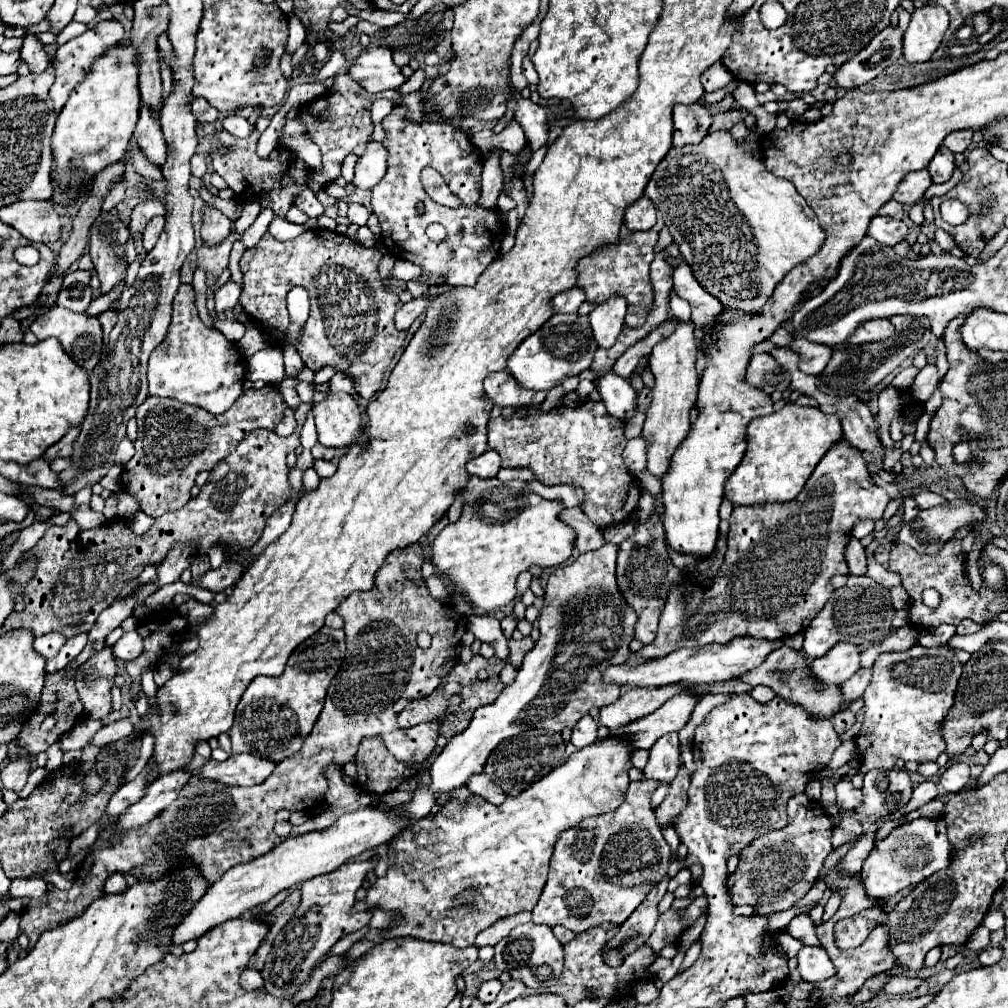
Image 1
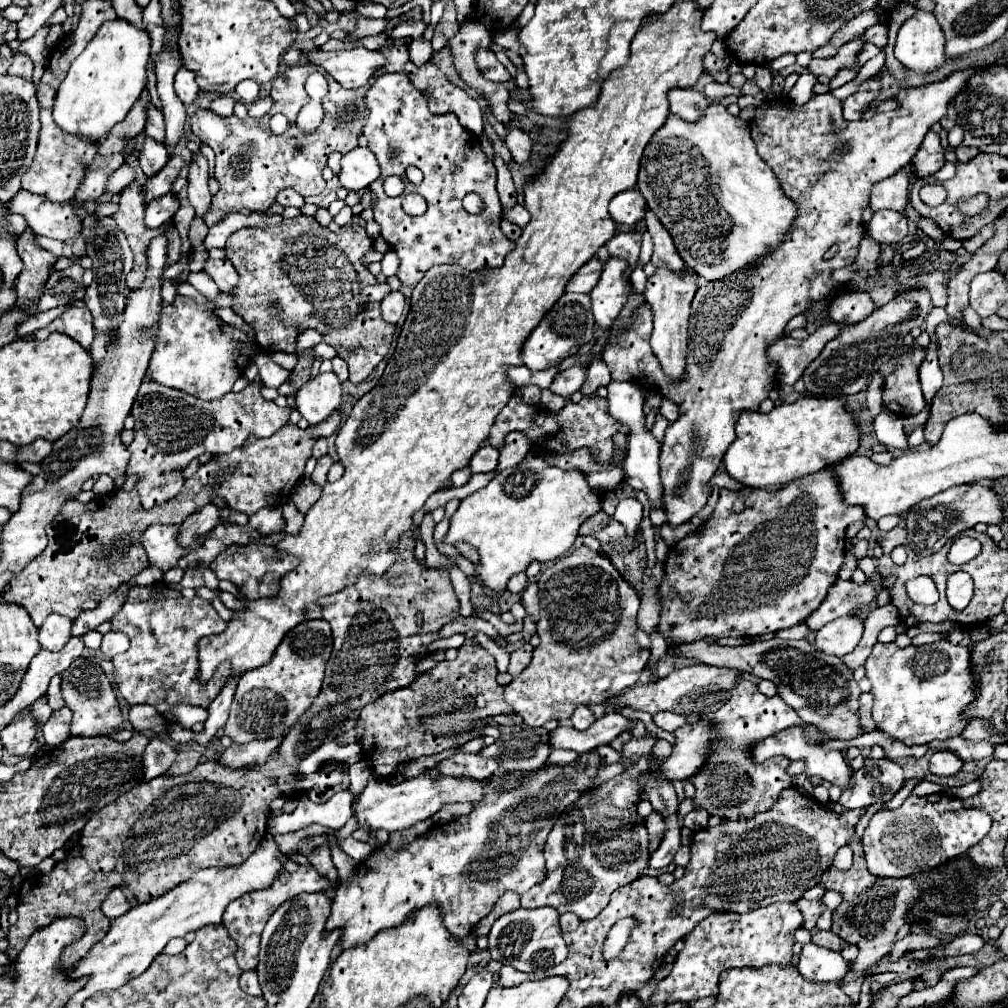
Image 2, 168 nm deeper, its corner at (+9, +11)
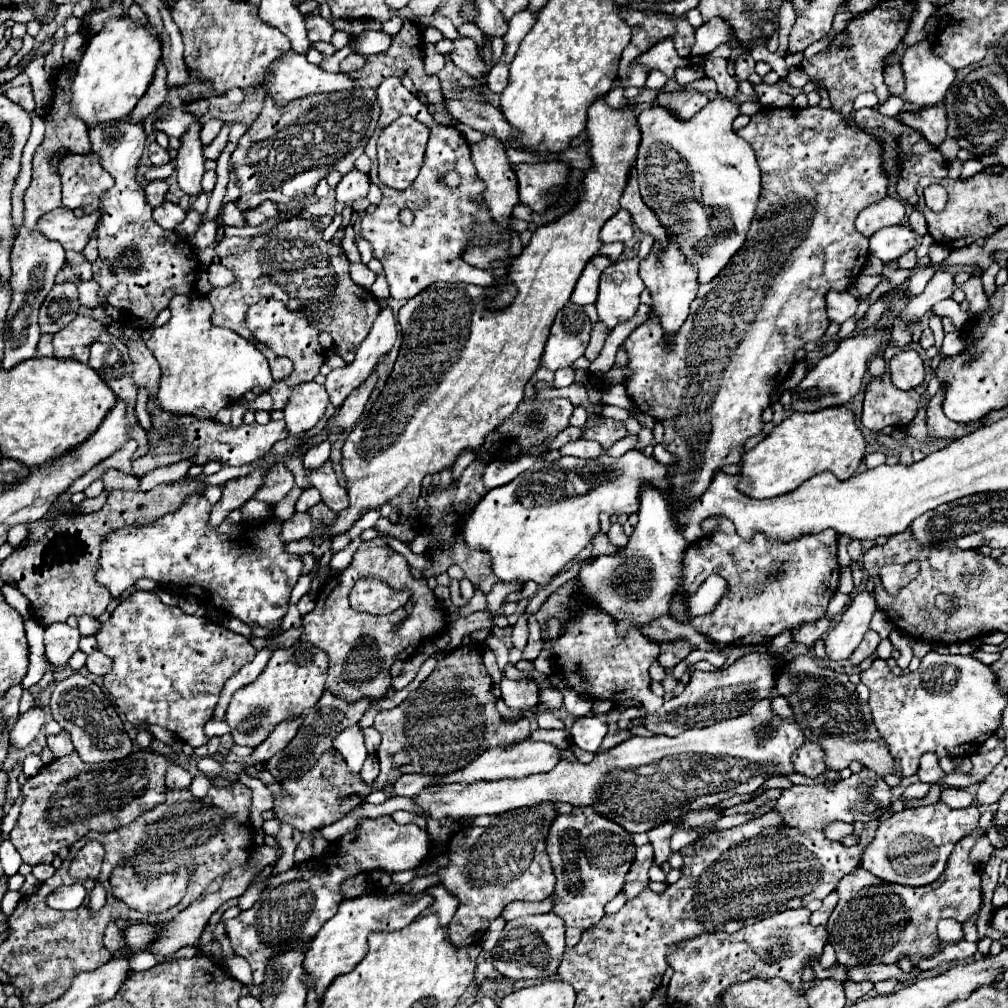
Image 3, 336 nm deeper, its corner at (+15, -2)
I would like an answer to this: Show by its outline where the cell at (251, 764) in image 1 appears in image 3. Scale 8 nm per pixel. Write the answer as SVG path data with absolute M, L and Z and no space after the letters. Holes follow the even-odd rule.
M294 718L294 720L286 720L286 722L280 722L274 732L268 736L268 740L264 740L264 744L260 744L252 754L250 754L250 762L266 762L270 760L274 754L282 752L288 742L296 736L296 730L300 726L302 718Z

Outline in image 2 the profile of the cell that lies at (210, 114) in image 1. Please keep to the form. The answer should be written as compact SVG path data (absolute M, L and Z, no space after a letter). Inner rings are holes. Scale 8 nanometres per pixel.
M180 67L180 71L176 73L176 95L180 97L182 103L192 103L198 97L198 85L194 81L194 73L186 67Z

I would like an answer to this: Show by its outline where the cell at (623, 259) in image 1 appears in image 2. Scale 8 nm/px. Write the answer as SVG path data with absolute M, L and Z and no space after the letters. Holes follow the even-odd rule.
M632 231L632 233L618 233L614 235L606 247L610 251L610 257L622 257L630 263L630 269L626 271L626 275L632 273L632 269L638 265L638 255L640 255L640 233Z

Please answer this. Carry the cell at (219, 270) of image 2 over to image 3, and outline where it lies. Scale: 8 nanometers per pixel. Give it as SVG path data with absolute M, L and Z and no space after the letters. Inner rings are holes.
M210 264L210 268L206 270L208 274L208 282L212 284L212 288L218 288L218 286L228 286L232 284L234 276L228 268L224 268L222 264Z

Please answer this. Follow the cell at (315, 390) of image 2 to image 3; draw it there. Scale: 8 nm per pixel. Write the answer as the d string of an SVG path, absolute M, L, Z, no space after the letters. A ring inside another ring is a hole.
M306 382L294 388L284 406L284 420L290 434L302 434L312 430L324 418L328 404L330 400L326 388L316 382Z

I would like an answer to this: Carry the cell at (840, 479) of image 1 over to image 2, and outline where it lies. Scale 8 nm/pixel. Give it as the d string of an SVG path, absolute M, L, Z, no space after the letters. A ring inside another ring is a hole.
M832 467L802 477L800 481L792 481L774 495L762 489L752 489L746 497L746 509L742 513L734 513L732 509L736 497L740 497L736 491L720 489L718 505L706 523L692 535L678 541L668 553L662 583L662 631L666 631L670 639L756 637L804 623L838 579L846 553L846 527L854 521L866 519L862 507L846 507L842 503L836 479L832 479ZM670 591L676 593L676 599L666 597ZM684 593L692 593L690 603L682 599Z

